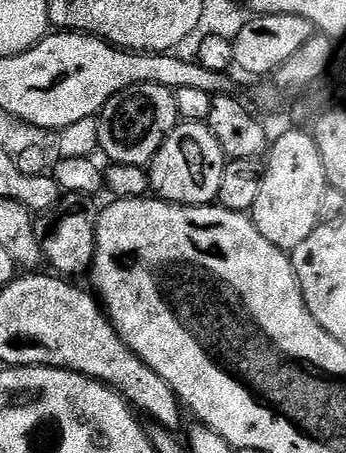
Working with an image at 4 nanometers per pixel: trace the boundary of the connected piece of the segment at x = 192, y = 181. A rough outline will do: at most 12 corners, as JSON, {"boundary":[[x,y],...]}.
{"boundary":[[181,121],[151,160],[151,193],[177,206],[219,199],[224,149]]}

